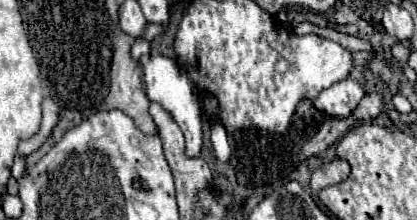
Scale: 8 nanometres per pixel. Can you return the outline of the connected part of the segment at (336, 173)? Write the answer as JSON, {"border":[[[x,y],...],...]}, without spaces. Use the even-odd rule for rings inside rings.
{"border":[[[335,159],[327,165],[321,165],[319,169],[315,169],[315,173],[311,175],[311,193],[313,197],[323,189],[323,187],[329,187],[329,185],[335,185],[335,183],[341,183],[349,177],[349,163],[345,159]]]}

